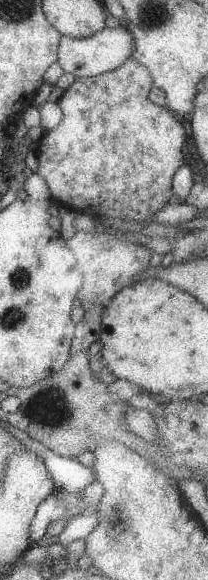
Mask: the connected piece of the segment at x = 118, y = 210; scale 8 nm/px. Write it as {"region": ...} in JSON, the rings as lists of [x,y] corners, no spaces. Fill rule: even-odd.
{"region":[[[127,58],[113,70],[93,77],[75,77],[71,86],[63,90],[56,101],[63,112],[63,120],[49,132],[43,133],[34,149],[38,162],[36,173],[45,182],[51,202],[61,202],[73,209],[73,212],[92,218],[107,216],[138,224],[149,224],[152,216],[166,206],[173,195],[173,172],[183,164],[181,146],[185,142],[186,132],[169,110],[159,108],[147,100],[151,88],[149,72]]]}

